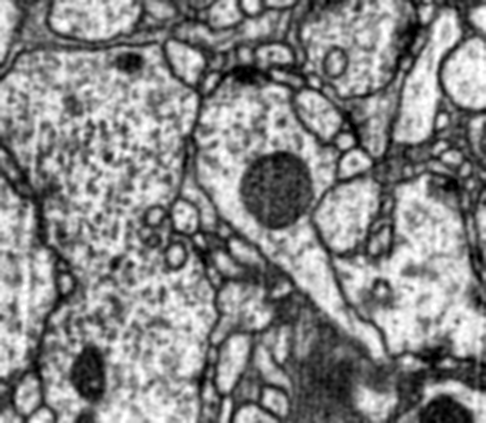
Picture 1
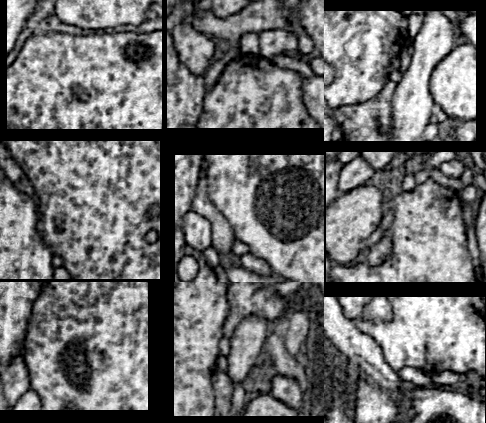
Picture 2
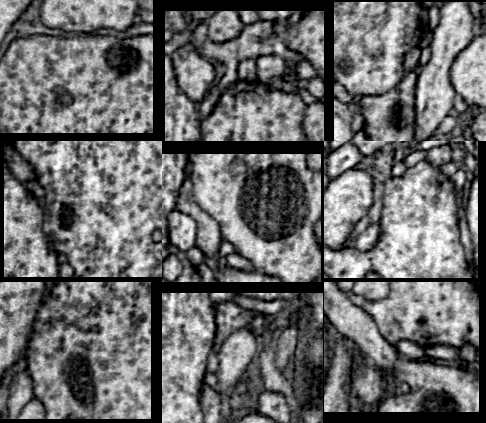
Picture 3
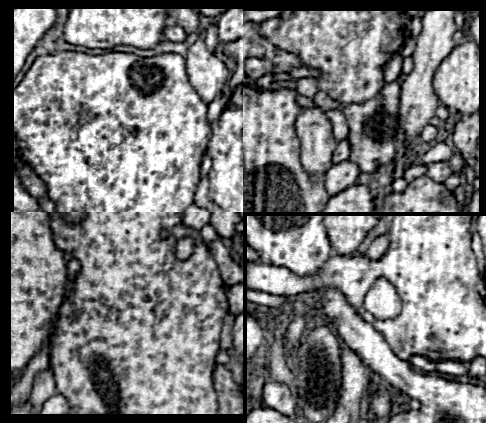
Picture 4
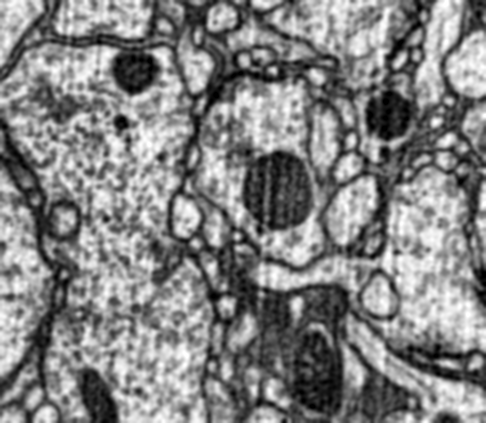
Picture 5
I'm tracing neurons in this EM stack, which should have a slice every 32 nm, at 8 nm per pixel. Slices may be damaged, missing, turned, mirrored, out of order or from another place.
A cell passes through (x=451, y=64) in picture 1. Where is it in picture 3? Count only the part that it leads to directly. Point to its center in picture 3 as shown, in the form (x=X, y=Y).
(x=484, y=76)

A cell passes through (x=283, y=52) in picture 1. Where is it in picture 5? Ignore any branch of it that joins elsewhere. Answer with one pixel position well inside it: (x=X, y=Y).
(x=263, y=57)

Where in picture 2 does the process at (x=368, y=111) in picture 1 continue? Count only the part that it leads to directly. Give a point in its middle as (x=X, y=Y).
(x=366, y=127)

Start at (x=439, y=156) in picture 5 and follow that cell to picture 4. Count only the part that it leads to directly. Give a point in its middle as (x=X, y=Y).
(x=439, y=171)

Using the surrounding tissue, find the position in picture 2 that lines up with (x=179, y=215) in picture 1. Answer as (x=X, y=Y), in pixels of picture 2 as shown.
(x=191, y=229)

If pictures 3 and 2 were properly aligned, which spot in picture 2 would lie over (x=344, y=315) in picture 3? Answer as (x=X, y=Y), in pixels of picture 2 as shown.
(x=350, y=341)

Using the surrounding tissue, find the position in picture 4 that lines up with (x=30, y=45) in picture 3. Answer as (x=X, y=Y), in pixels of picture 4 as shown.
(x=53, y=62)

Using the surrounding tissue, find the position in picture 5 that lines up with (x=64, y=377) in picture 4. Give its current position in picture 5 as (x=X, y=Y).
(x=53, y=386)

